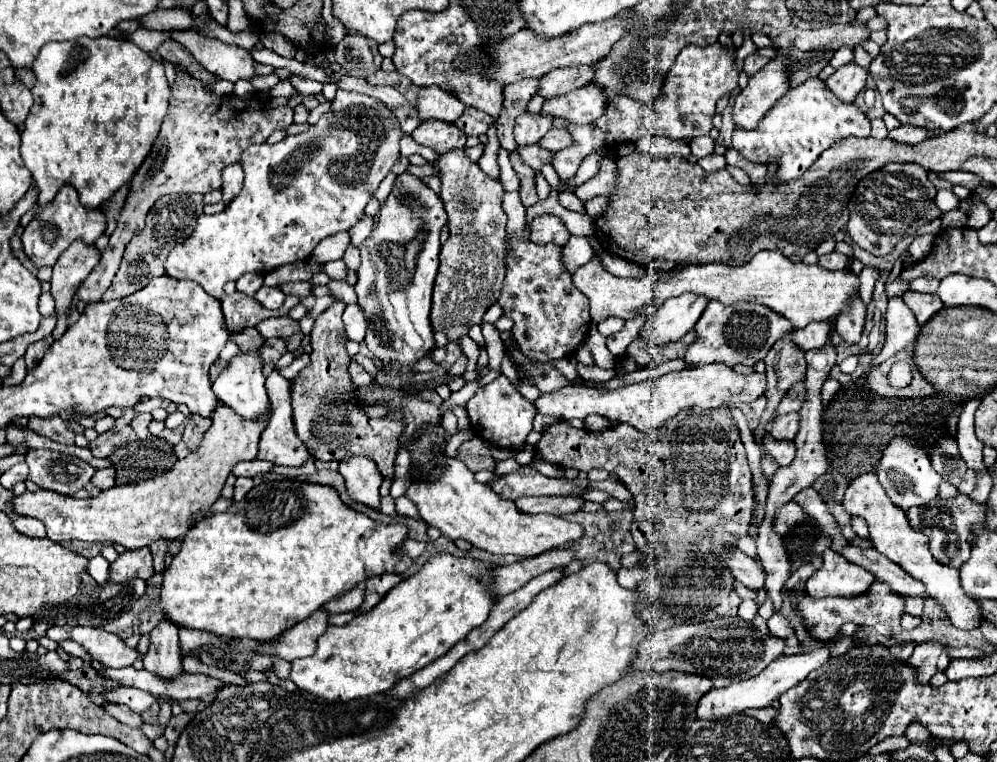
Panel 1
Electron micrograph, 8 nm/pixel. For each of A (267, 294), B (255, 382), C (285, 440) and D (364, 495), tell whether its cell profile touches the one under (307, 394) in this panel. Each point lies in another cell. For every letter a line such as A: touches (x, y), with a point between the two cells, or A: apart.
A: apart
B: apart
C: touches (294, 423)
D: touches (368, 459)

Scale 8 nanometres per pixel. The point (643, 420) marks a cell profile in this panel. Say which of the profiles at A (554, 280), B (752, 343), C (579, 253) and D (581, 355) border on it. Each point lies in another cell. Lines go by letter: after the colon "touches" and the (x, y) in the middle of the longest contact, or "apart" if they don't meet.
A: touches (556, 390)
B: touches (710, 364)
C: apart
D: apart

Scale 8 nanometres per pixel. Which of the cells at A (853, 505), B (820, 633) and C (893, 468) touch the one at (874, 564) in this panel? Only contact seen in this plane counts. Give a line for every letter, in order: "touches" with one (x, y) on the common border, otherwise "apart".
A: touches (904, 569)
B: touches (892, 587)
C: apart

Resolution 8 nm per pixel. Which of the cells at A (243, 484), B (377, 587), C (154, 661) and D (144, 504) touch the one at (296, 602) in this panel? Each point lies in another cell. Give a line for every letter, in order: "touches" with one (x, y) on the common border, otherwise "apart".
A: touches (244, 496)
B: touches (385, 573)
C: touches (171, 623)
D: touches (191, 526)

